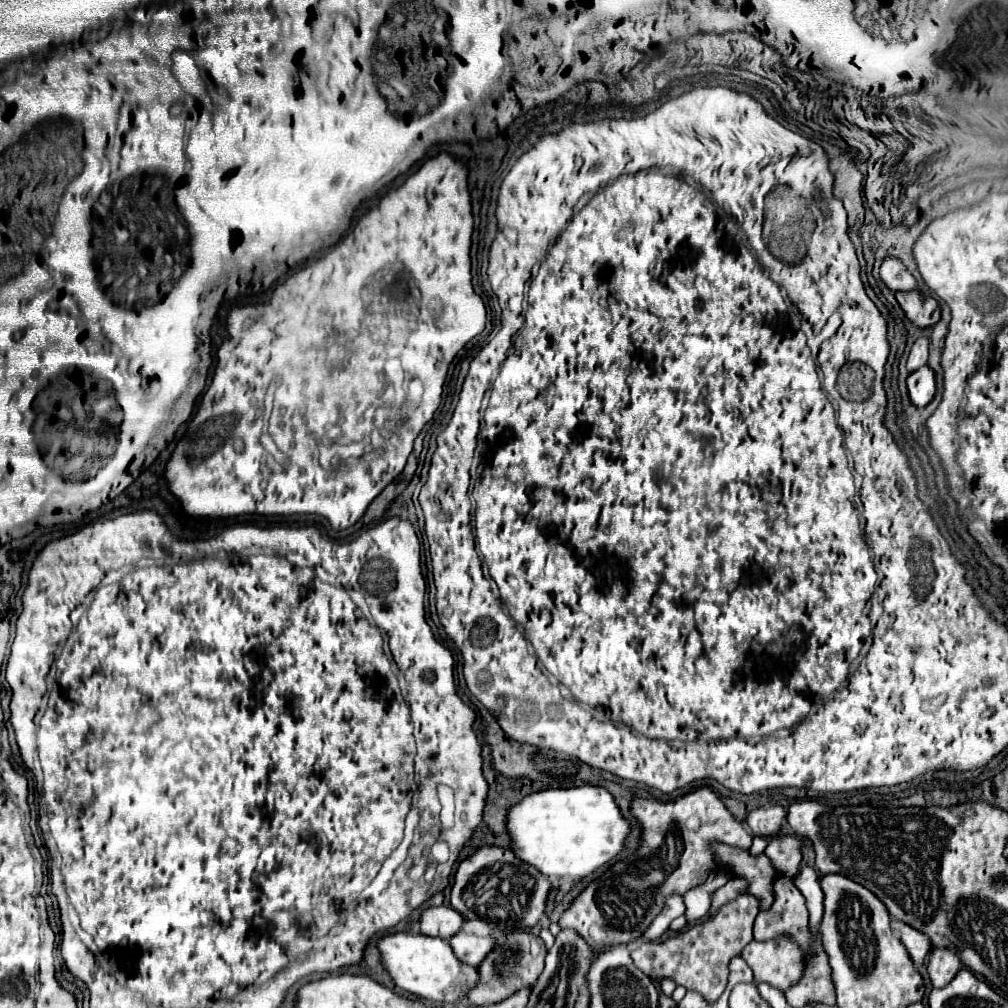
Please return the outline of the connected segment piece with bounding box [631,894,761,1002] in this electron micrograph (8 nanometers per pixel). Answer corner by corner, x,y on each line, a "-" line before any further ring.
741,894
733,902
723,904
711,920
681,932
677,942
645,942
631,952
631,958
651,980
661,982
663,978
669,978
687,990
697,990
707,1002
715,1002
727,986
729,960
741,954
741,950
753,940
753,922
759,910
759,900
755,896

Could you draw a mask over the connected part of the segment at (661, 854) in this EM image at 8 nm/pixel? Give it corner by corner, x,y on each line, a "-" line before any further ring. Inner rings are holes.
697,788
673,802
639,798
633,800
631,810
643,824
641,848
617,860
603,876
593,880
559,920
561,930
571,928
585,938
593,948
593,958
609,946
639,940
653,918
663,910
669,894
685,894
689,888
705,882
707,874
719,866
711,850
715,842
733,848
751,848
753,836
745,832
741,822
727,812
723,802
709,788
-
691,816
699,818
699,828
693,832
685,828

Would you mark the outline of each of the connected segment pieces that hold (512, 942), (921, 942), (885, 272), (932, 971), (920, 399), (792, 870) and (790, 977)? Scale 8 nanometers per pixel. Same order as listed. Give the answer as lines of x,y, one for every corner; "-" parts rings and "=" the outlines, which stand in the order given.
513,932
513,934
505,936
505,940
499,940
499,946
479,966
481,982
477,982
477,986
469,990
469,994
467,994
469,1002
475,1004
475,1006
497,1004
497,1002
509,998
511,994
515,994
517,990
521,990
525,986
531,986
543,970
545,954
547,954
547,950
543,946
543,940
535,938
533,934
=
897,920
891,922
891,928
901,932
901,942
905,946
905,950
911,954
911,960
913,960
915,966
920,967
923,965
932,946
929,938
925,934
921,934
919,930
915,930
915,928
911,928
903,922
897,922
=
885,258
879,276
891,292
911,292
915,288
915,278
897,258
=
935,948
929,960
929,976
933,986
945,986
961,970
961,960
953,950
=
923,366
915,374
909,374
907,378
907,390
911,404
917,408
927,406
933,400
935,394
935,374
929,366
=
783,830
781,836
769,840
765,856
771,860
779,874
793,878
801,864
801,840
795,834
=
789,938
769,942
751,942
745,948
745,962
753,970
755,982
769,982
787,990
801,978
803,952

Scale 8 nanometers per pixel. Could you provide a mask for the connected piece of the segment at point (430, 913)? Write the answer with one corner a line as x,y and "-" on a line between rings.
447,906
429,908
421,916
421,932
427,936
439,936
443,940
449,940
453,934
457,934
465,924
465,918

